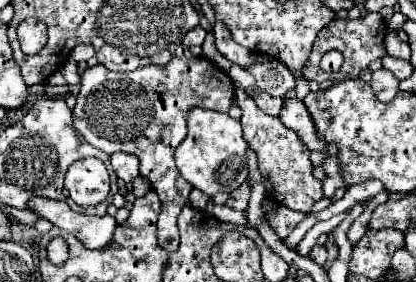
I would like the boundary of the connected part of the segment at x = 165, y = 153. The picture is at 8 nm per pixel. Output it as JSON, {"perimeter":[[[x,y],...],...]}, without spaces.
{"perimeter":[[[180,45],[168,65],[148,65],[142,69],[136,69],[132,73],[116,73],[106,69],[104,65],[88,67],[82,75],[80,93],[76,107],[72,111],[74,115],[74,129],[96,149],[112,155],[116,151],[132,153],[140,159],[140,175],[146,177],[152,183],[152,189],[158,193],[162,201],[162,211],[158,215],[158,245],[166,251],[178,249],[178,227],[176,217],[180,209],[186,205],[190,191],[194,189],[180,173],[174,161],[176,147],[186,137],[186,115],[192,107],[204,107],[218,113],[228,113],[230,105],[234,101],[234,83],[218,65],[208,61],[206,57],[196,57],[190,53],[186,45]]]}

